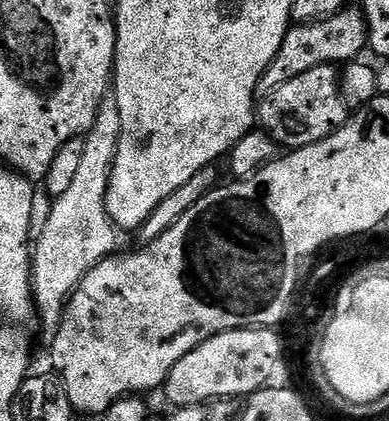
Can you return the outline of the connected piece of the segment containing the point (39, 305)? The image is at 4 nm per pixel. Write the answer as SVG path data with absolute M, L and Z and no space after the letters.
M106 99L95 123L84 136L83 159L80 160L79 171L71 187L55 200L43 189L36 190L32 197L28 237L30 242L35 243L35 252L31 257L33 298L36 316L39 321L41 317L49 331L56 330L61 324L69 298L76 292L81 280L118 248L119 230L109 218L105 196L117 154L120 130L121 112L117 102Z

